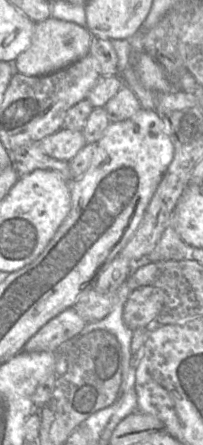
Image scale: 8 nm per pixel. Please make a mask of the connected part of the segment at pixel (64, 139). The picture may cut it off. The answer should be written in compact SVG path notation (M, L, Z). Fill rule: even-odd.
M65 128L40 140L40 146L47 155L63 161L70 161L85 145L82 131Z

